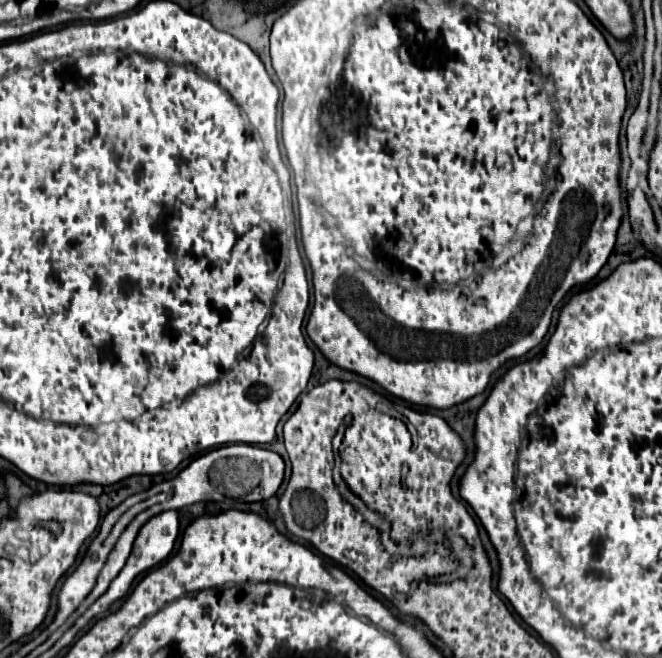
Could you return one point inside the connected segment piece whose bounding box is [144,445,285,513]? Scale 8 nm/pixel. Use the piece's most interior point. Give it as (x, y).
(232, 471)

